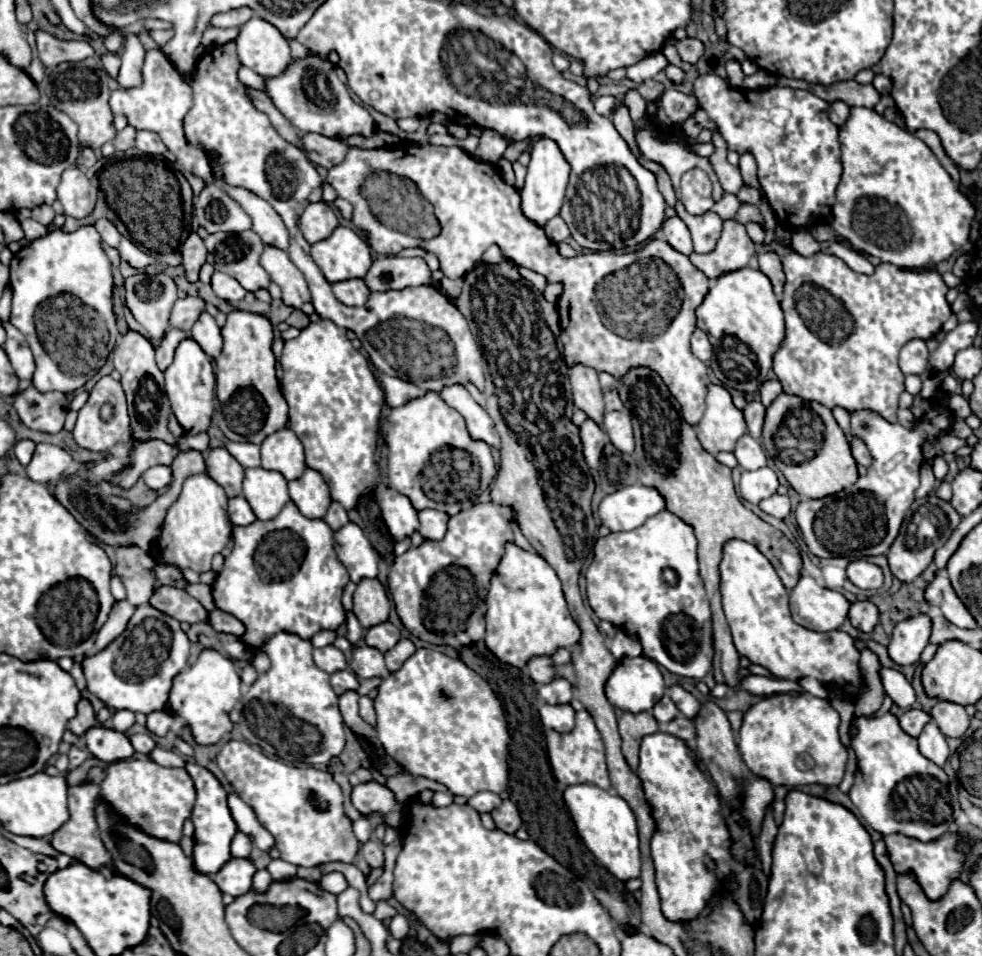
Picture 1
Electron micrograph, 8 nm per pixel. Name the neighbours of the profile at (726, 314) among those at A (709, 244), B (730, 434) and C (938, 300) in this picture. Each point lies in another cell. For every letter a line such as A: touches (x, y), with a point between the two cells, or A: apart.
A: apart
B: touches (726, 388)
C: touches (785, 332)

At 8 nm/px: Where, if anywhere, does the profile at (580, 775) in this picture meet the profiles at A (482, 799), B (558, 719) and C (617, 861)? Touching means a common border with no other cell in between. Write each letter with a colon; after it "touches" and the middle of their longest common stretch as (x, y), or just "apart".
A: apart
B: touches (564, 732)
C: touches (588, 782)

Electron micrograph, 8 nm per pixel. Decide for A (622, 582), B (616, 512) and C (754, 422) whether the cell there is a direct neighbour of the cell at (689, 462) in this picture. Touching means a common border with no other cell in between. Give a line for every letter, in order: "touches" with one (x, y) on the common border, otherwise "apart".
A: touches (700, 578)
B: touches (656, 490)
C: apart

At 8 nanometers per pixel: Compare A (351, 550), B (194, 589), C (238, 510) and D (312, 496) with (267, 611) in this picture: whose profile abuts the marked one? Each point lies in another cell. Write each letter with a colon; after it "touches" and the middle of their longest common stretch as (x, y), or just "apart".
A: touches (337, 557)
B: touches (212, 597)
C: touches (245, 524)
D: touches (302, 513)

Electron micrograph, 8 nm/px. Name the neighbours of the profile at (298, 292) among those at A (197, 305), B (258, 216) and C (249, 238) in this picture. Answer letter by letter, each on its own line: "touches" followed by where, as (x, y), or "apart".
A: apart
B: touches (276, 247)
C: touches (262, 265)

